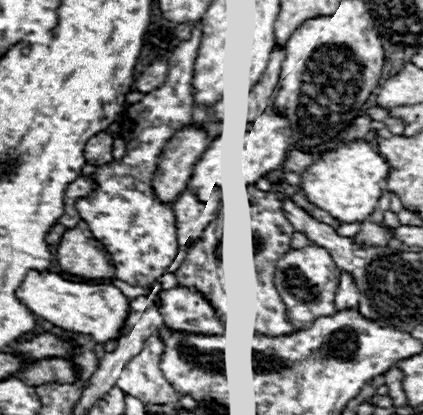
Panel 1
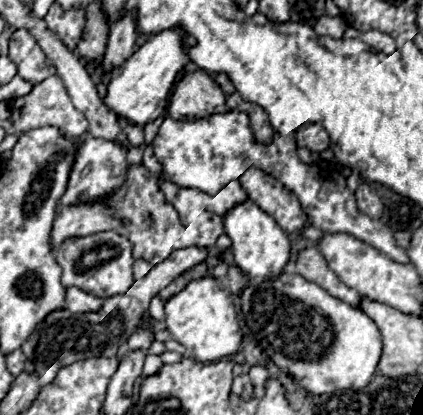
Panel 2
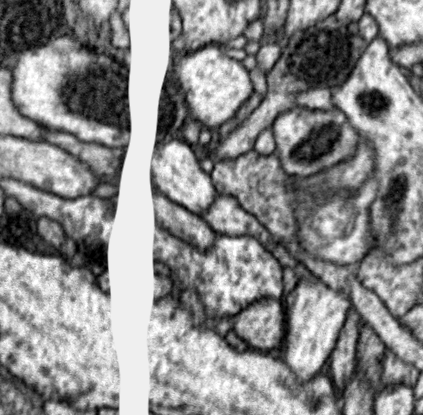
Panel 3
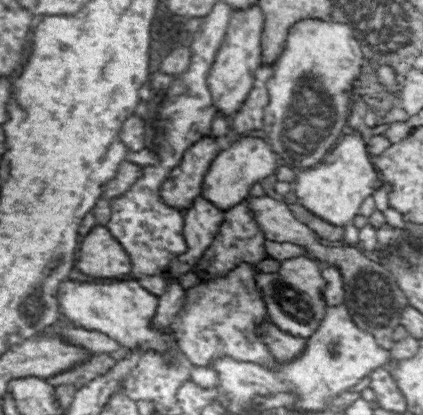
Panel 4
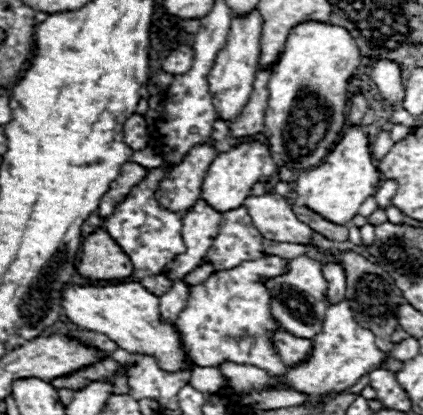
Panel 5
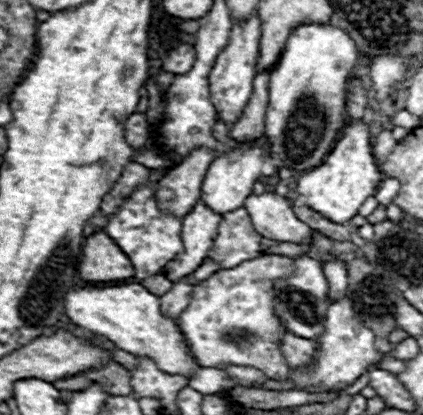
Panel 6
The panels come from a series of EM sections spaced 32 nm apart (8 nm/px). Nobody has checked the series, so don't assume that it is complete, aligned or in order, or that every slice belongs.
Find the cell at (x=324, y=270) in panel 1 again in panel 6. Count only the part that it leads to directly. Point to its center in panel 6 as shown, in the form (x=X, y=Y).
(x=304, y=302)

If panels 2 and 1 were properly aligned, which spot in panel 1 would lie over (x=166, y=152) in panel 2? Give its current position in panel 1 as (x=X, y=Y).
(x=151, y=269)

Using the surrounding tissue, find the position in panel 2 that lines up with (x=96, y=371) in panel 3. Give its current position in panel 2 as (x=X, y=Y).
(x=336, y=76)

